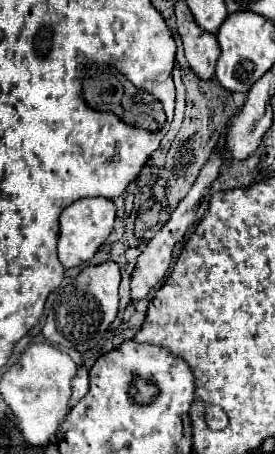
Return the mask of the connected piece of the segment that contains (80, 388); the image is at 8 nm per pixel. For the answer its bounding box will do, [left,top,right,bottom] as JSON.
[68,365,88,405]

